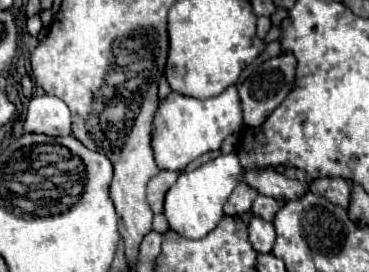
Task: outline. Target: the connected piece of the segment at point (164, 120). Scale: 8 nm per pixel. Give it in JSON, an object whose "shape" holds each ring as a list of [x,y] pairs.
{"shape":[[[236,85],[226,88],[222,94],[206,100],[182,96],[170,92],[166,102],[158,106],[158,114],[154,118],[154,138],[152,148],[156,156],[156,164],[160,170],[180,172],[192,160],[200,158],[206,152],[218,150],[230,134],[238,134],[242,126],[242,108]]]}

